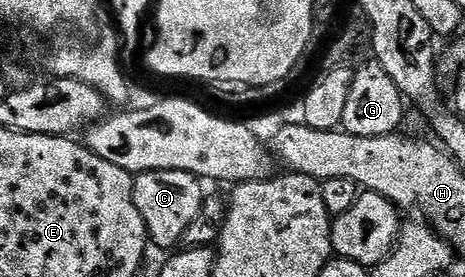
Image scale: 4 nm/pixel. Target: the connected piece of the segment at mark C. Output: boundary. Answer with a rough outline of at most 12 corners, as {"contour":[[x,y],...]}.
{"contour":[[186,171],[134,175],[151,244],[177,248],[204,198]]}

